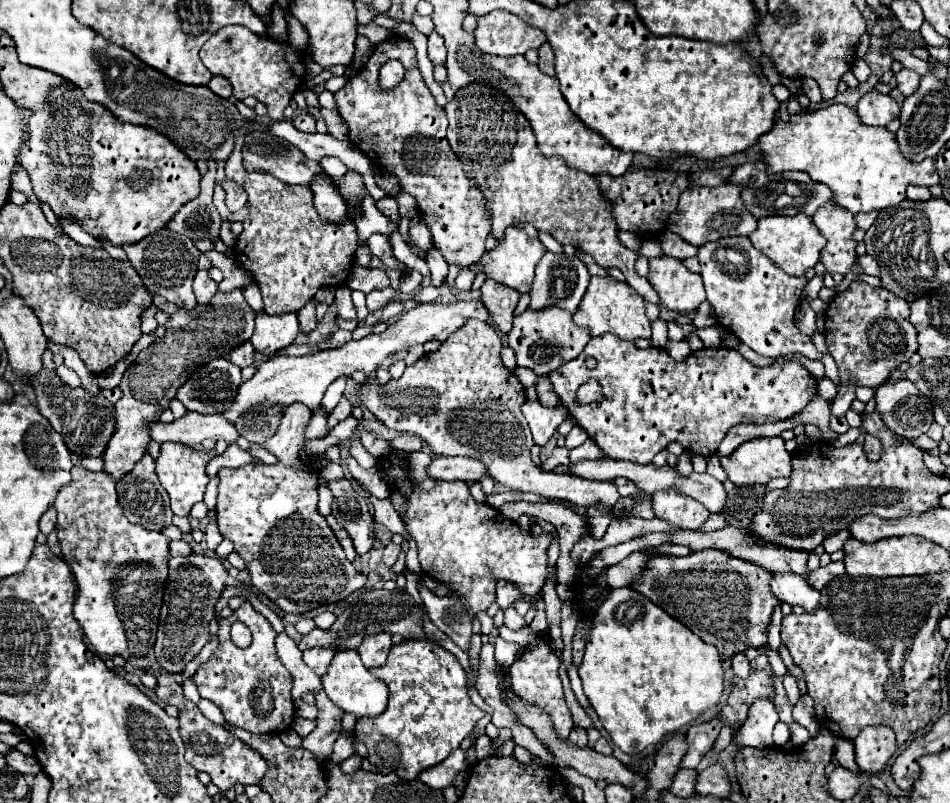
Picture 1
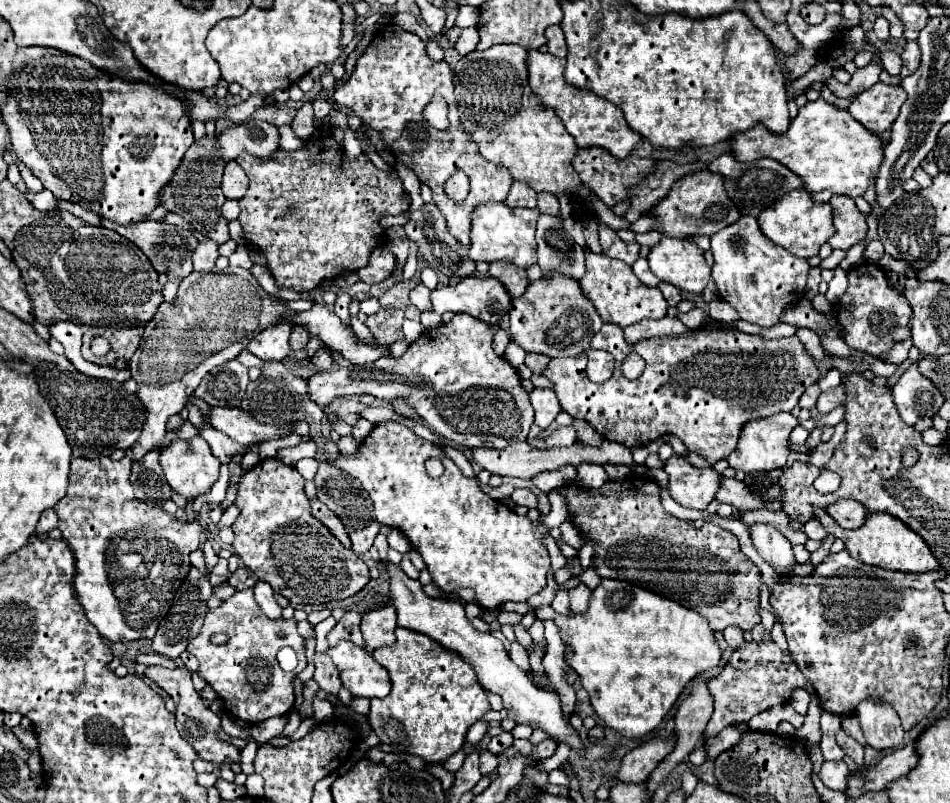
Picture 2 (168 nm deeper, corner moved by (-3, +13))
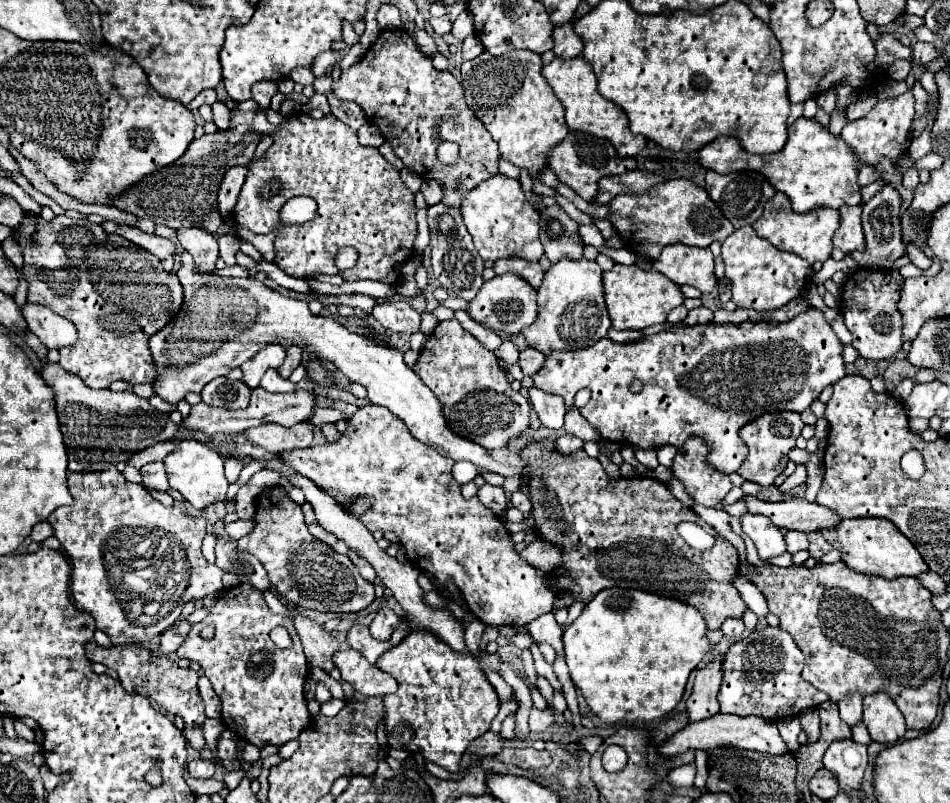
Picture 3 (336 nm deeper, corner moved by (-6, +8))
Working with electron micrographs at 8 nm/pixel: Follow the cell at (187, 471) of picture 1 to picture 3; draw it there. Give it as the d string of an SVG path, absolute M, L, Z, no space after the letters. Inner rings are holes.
M183 440L175 452L171 452L165 460L169 486L179 490L187 502L195 508L205 508L213 502L225 500L227 496L227 478L223 474L223 456L203 442L197 440Z

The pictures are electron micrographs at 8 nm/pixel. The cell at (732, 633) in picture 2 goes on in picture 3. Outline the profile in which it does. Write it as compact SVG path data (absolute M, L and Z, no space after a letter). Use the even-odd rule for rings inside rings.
M727 618L721 626L721 632L727 636L727 638L733 638L733 640L739 640L743 636L743 620L737 620L737 618Z

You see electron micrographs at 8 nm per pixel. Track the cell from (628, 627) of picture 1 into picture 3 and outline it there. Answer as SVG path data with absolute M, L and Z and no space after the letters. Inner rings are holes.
M607 588L599 592L563 632L565 660L571 680L585 696L589 708L607 724L653 722L669 714L681 700L687 678L693 668L711 652L707 626L697 608L679 600L661 598L643 590Z

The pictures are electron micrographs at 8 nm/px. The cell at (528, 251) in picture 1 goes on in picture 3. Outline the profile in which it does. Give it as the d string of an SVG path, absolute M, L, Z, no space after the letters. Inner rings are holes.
M495 176L479 184L479 188L467 192L467 196L463 198L461 216L483 260L497 262L501 258L519 256L523 260L539 262L539 258L543 256L543 246L539 238L540 213L525 200L521 184L517 180Z

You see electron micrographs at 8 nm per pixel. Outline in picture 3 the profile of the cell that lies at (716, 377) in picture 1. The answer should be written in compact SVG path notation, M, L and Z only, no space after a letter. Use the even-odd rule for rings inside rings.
M811 308L783 324L695 324L645 336L633 344L619 344L611 338L603 338L583 350L549 354L543 368L533 376L533 382L535 388L543 392L563 396L567 410L575 408L575 394L581 388L589 388L591 400L579 408L579 412L603 440L619 446L631 444L633 448L659 448L665 444L681 448L687 438L703 438L709 446L707 464L723 474L731 474L743 464L747 454L747 444L739 438L739 430L765 412L803 412L809 408L825 386L845 376L841 350L843 346L825 316L817 308ZM635 380L643 382L643 390L637 394L631 392L631 382Z

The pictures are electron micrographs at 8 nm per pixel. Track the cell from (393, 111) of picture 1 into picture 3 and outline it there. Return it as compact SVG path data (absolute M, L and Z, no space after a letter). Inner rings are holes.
M403 28L383 30L367 54L333 82L333 92L341 100L357 102L363 108L367 120L381 130L383 138L409 170L423 180L441 182L441 202L447 206L459 208L463 192L499 174L499 148L483 128L483 122L477 120L465 104L459 80L449 70L435 70L431 58L419 50L413 36ZM435 124L439 124L437 136L433 134ZM441 140L453 140L461 146L455 166L443 166L437 160L435 150ZM461 176L465 178L463 190L455 190L455 182Z

